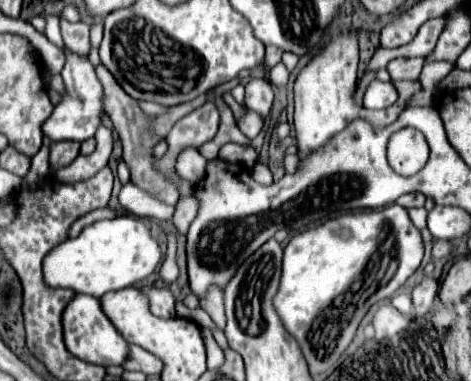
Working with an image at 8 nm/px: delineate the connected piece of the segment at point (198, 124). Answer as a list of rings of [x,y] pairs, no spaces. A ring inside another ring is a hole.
[[[208,100],[204,106],[190,112],[182,120],[178,120],[166,138],[168,152],[160,158],[160,168],[174,170],[176,156],[184,148],[188,148],[188,146],[198,148],[204,142],[212,140],[214,134],[218,132],[218,122],[220,122],[220,114],[212,100]]]

